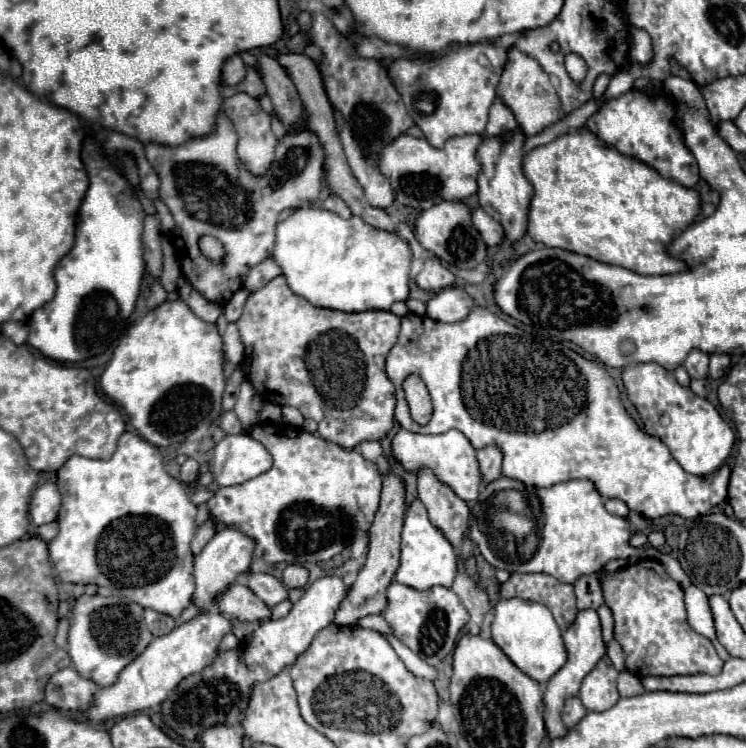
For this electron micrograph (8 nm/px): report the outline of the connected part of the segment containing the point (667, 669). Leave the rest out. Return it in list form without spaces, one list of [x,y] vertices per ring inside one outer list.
[[[640,560],[608,574],[602,582],[604,600],[614,612],[614,638],[626,654],[626,668],[640,678],[650,674],[720,674],[724,662],[712,642],[694,632],[686,620],[684,590],[662,570],[658,560]]]

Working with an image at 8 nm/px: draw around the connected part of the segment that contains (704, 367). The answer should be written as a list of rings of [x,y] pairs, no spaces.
[[[692,350],[684,360],[684,368],[688,370],[690,378],[706,378],[708,376],[708,354],[702,350]]]

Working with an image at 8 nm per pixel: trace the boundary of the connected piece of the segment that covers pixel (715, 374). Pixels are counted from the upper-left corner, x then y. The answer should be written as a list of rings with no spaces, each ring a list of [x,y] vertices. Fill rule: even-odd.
[[[710,354],[710,378],[720,378],[730,366],[728,354]]]

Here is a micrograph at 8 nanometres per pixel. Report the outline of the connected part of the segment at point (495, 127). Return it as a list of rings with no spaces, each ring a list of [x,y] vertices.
[[[496,98],[496,102],[490,108],[490,120],[486,126],[486,136],[488,138],[510,138],[512,132],[516,130],[516,120],[512,116],[512,112],[502,104],[500,98]]]

